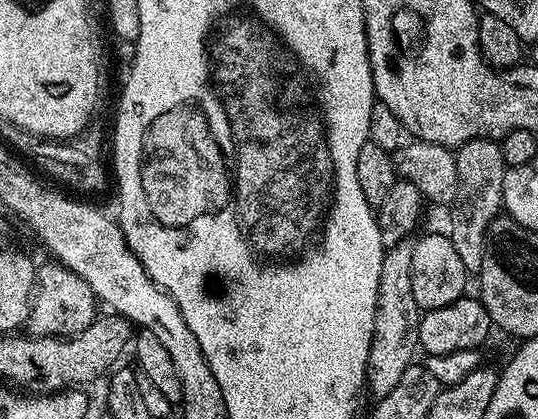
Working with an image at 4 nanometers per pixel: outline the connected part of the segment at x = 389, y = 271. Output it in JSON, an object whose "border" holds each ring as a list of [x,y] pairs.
{"border":[[[410,240],[400,242],[396,246],[386,249],[384,266],[380,270],[380,290],[376,298],[376,326],[372,334],[372,350],[368,358],[366,367],[366,382],[368,392],[374,395],[374,398],[387,396],[395,388],[396,382],[400,382],[400,377],[404,375],[404,370],[415,363],[416,349],[418,348],[418,321],[420,319],[420,309],[416,302],[416,297],[412,295],[412,250],[413,243]]]}

